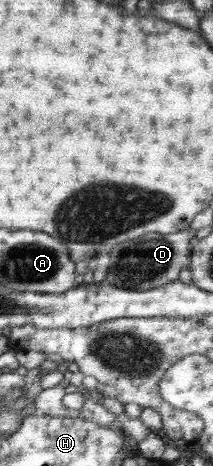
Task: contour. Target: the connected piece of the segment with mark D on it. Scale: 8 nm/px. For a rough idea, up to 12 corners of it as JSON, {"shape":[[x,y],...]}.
{"shape":[[190,228],[111,247],[106,284],[148,291],[191,262]]}

